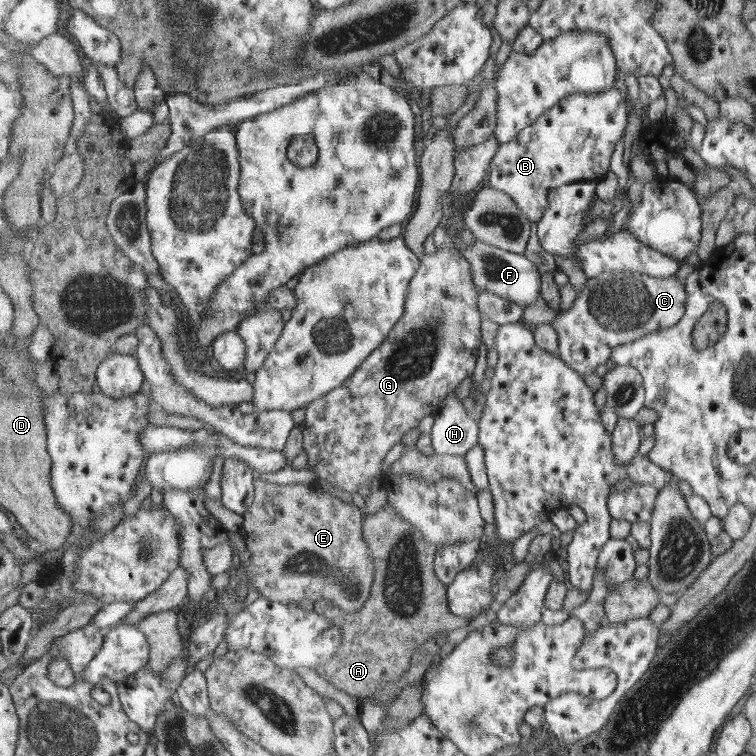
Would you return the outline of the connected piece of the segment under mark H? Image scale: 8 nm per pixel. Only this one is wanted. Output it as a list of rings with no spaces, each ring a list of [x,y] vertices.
[[[454,392],[435,414],[431,442],[436,454],[467,455],[477,444],[477,418],[465,413],[463,402]]]

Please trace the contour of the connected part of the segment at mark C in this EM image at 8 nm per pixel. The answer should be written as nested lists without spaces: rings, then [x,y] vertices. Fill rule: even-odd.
[[[647,273],[607,274],[587,278],[572,307],[557,311],[553,325],[559,334],[558,355],[583,376],[611,360],[617,345],[641,340],[643,335],[677,325],[687,310],[687,288],[679,276],[653,277]]]

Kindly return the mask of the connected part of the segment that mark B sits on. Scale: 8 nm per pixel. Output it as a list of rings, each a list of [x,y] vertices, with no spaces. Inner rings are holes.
[[[616,88],[564,98],[521,131],[515,140],[500,145],[486,186],[505,192],[531,222],[538,223],[549,210],[550,193],[555,188],[601,179],[608,174],[613,152],[627,132],[629,105]]]

